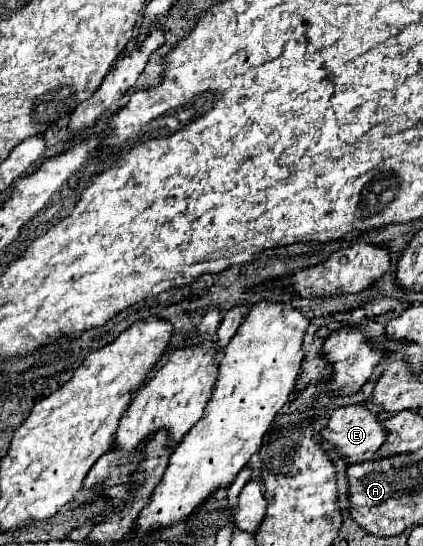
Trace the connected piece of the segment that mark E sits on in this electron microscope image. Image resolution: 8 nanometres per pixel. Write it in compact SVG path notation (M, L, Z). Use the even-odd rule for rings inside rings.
M361 403L361 405L349 405L349 407L335 409L329 419L329 425L321 431L321 435L325 439L329 439L333 443L333 447L339 451L339 455L347 461L347 465L351 465L357 461L371 459L389 433L385 429L385 421L379 419L377 413L371 413L365 403Z

